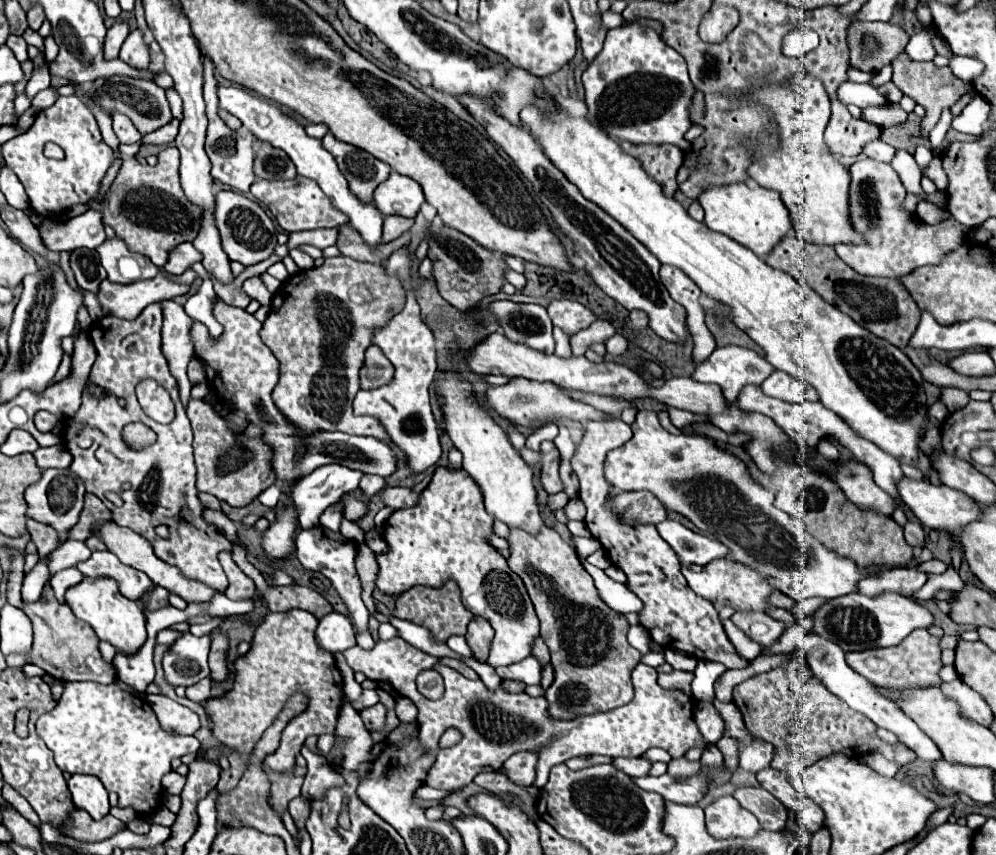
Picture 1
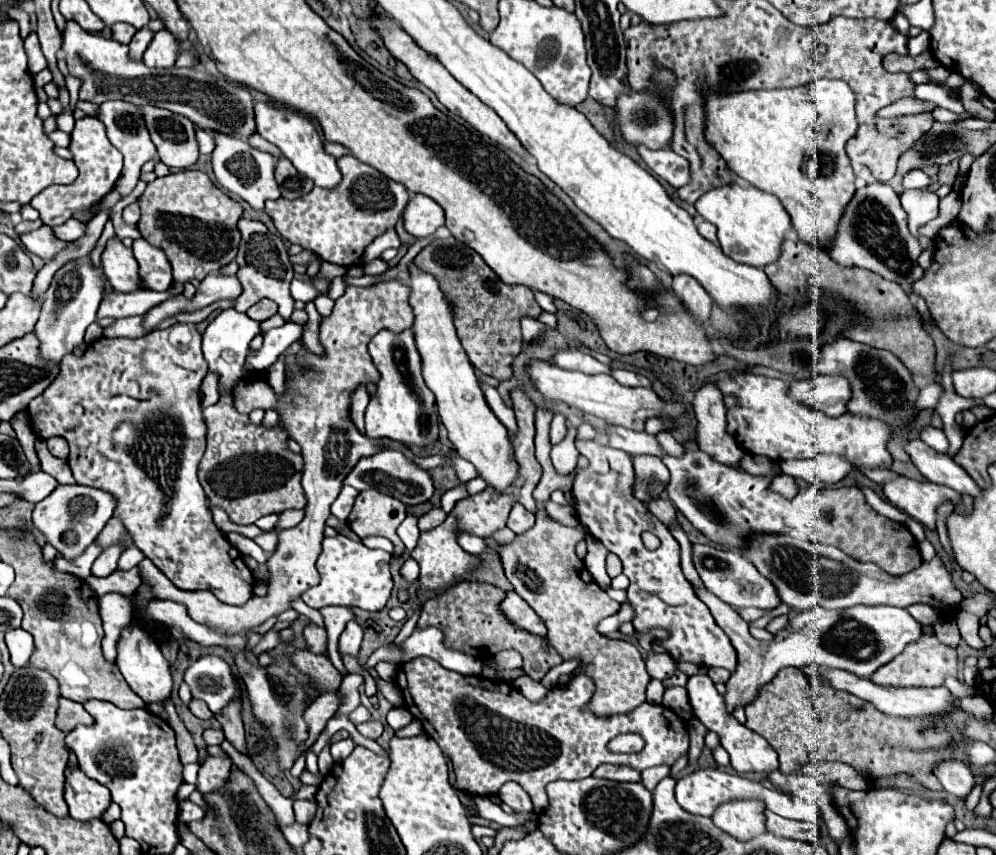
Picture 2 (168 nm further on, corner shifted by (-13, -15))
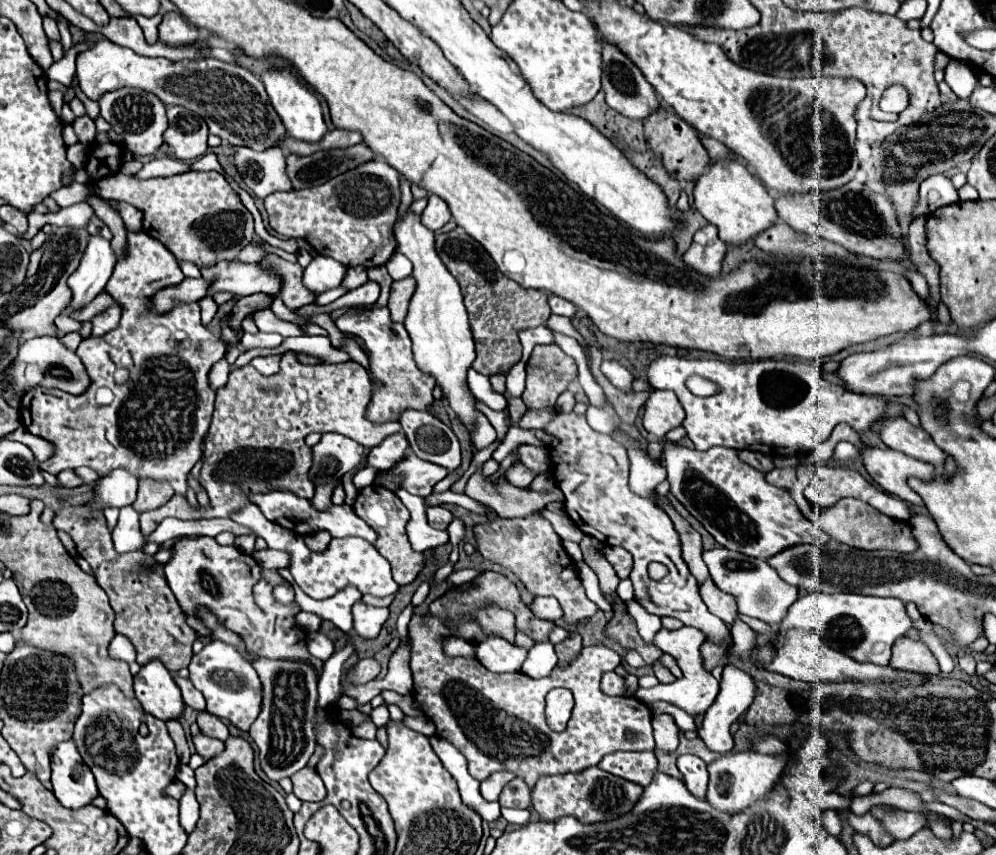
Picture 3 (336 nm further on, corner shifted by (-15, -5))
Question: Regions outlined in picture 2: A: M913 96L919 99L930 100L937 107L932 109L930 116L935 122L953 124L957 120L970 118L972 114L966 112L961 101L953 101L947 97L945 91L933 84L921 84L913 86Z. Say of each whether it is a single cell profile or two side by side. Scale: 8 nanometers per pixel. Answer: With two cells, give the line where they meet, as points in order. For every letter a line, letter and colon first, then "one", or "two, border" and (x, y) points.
A: two, border (937, 106), (942, 105), (960, 115), (965, 111)

